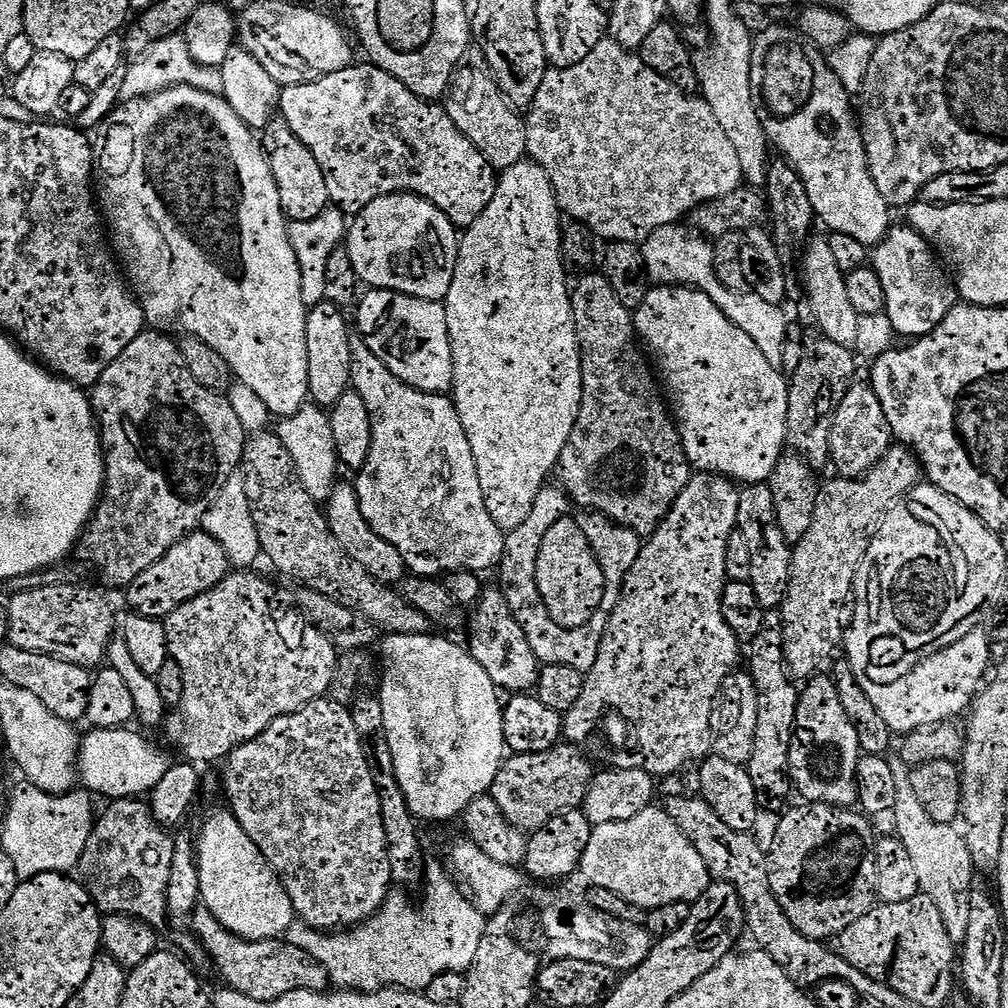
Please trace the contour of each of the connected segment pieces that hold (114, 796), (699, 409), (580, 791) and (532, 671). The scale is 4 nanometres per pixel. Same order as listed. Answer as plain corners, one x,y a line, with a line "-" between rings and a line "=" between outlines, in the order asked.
128,726
92,728
89,736
85,735
81,739
78,780
87,791
97,797
108,796
109,801
126,800
143,797
151,793
158,782
162,782
170,766
170,759
158,745
151,744
146,737
132,730
=
649,287
646,298
634,309
634,323
637,337
643,341
646,348
646,343
648,343
649,349
647,348
647,351
649,353
652,351
656,355
657,365
655,364
655,367
658,369
663,391
670,401
671,411
674,413
674,419
679,427
680,441
684,444
684,452
688,456
688,463
692,465
693,469
700,472
711,472
717,476
727,476
733,482
744,480
743,483
745,485
763,484
771,481
772,474
776,470
776,463
780,461
781,456
785,455
786,441
788,440
789,381
786,376
780,373
781,369
777,365
771,364
766,358
766,354
762,354
762,350
758,350
758,345
754,343
754,338
750,338
750,334
746,334
746,330
738,330
738,326
734,326
734,322
730,322
730,318
726,318
726,314
715,302
706,293
700,292
696,288
=
566,743
549,752
509,755
498,770
498,778
494,778
490,795
514,827
535,830
546,826
550,818
583,805
592,785
594,767
578,749
=
499,590
488,592
480,600
476,613
471,613
470,628
472,624
472,644
470,651
472,657
481,664
490,674
490,678
496,683
497,689
508,694
528,694
540,681
539,659
534,654
530,642
526,642
526,634
522,626
518,626
518,618
510,610
504,593

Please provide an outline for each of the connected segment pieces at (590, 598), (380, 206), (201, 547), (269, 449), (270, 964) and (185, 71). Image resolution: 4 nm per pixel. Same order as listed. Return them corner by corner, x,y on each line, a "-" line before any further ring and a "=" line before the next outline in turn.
561,515
542,538
536,567
538,590
554,623
569,630
586,626
601,611
604,594
602,566
595,557
581,521
=
411,194
383,196
370,202
370,206
363,208
351,221
347,229
346,247
350,262
365,285
372,288
388,288
391,292
401,292
423,300
443,301
454,278
458,229
445,212
438,210
421,196
=
197,530
179,540
161,560
150,566
150,570
138,574
138,578
128,584
126,595
132,607
129,609
137,616
164,620
171,612
178,610
178,606
217,588
229,572
226,550
214,537
208,536
203,530
=
270,430
253,433
244,446
244,459
241,461
240,472
244,475
246,495
251,504
254,526
257,527
260,539
260,551
278,571
290,579
296,580
298,585
324,594
334,602
341,603
350,611
356,613
361,620
368,620
375,624
381,633
393,636
422,636
429,631
428,619
422,610
410,606
410,602
395,587
383,584
374,574
354,561
342,548
338,546
338,538
328,528
328,517
325,509
310,496
299,478
292,455
286,450
281,438
=
206,910
195,913
194,935
208,952
211,967
225,980
227,987
241,992
255,1000
270,1002
290,994
294,990
314,990
326,992
330,988
328,969
319,964
304,948
295,948
280,940
243,940
226,930
220,922
=
183,33
168,35
165,39
151,43
147,50
139,53
123,73
124,80
120,86
123,101
137,100
140,97
153,96
162,90
177,88
180,85
202,90
204,93
223,96
224,81
219,67
206,67
193,60

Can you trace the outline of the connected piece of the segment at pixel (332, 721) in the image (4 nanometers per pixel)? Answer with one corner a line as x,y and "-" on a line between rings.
331,698
312,700
305,708
294,714
286,714
278,718
258,738
238,746
223,761
224,792
228,795
227,807
232,816
240,823
242,830
250,834
254,846
262,850
262,854
270,862
270,866
280,876
284,889
290,894
292,911
300,916
312,928
344,928
351,930
366,920
372,919
380,908
388,901
390,889
393,887
391,862
388,857
388,844
382,818
382,802
378,786
371,776
370,766
367,765
366,755
363,753
362,742
359,740
358,729
354,724
351,711
345,705

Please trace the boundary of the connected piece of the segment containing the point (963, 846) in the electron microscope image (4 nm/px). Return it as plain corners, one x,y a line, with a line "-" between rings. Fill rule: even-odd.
911,790
901,795
894,811
895,835
904,843
904,849
918,866
921,889
935,902
954,940
963,942
970,926
970,914
974,905
972,898
972,872
974,865
965,833
952,824
936,822
927,808

